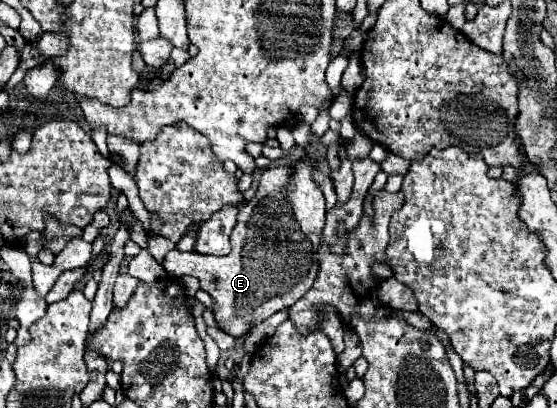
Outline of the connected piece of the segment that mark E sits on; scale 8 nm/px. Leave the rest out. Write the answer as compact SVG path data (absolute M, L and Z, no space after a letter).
M313 149L295 165L289 163L263 171L255 197L239 209L229 255L213 257L173 249L163 259L167 275L191 275L201 281L201 287L215 299L213 313L223 331L231 333L239 317L261 323L279 309L291 307L311 289L319 269L317 249L325 225L325 197L311 177L311 167L317 167L321 161L323 157Z

